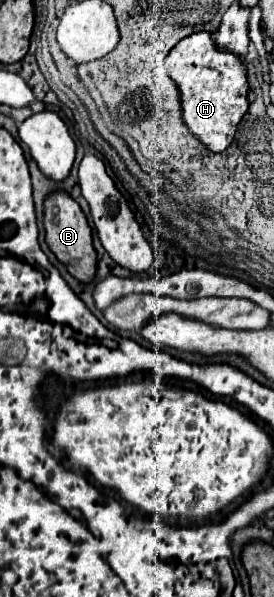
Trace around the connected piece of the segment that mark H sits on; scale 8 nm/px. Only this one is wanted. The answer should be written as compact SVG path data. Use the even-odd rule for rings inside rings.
M194 32L180 40L164 60L182 94L182 114L190 132L212 152L230 146L236 126L248 110L248 70L238 54L220 50L210 32Z

